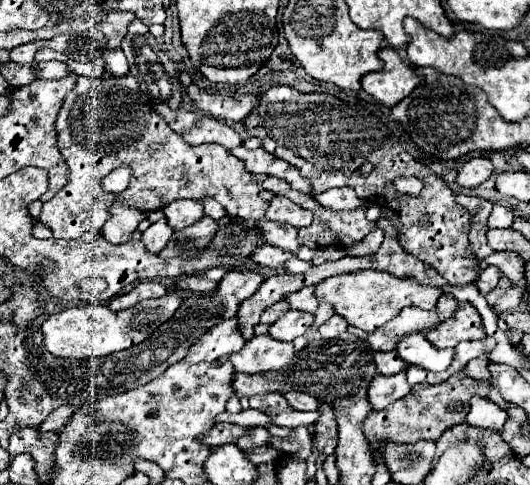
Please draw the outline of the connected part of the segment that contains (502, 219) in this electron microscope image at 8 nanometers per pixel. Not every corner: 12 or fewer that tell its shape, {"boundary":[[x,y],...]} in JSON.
{"boundary":[[494,205],[488,227],[508,229],[514,213],[502,205]]}

